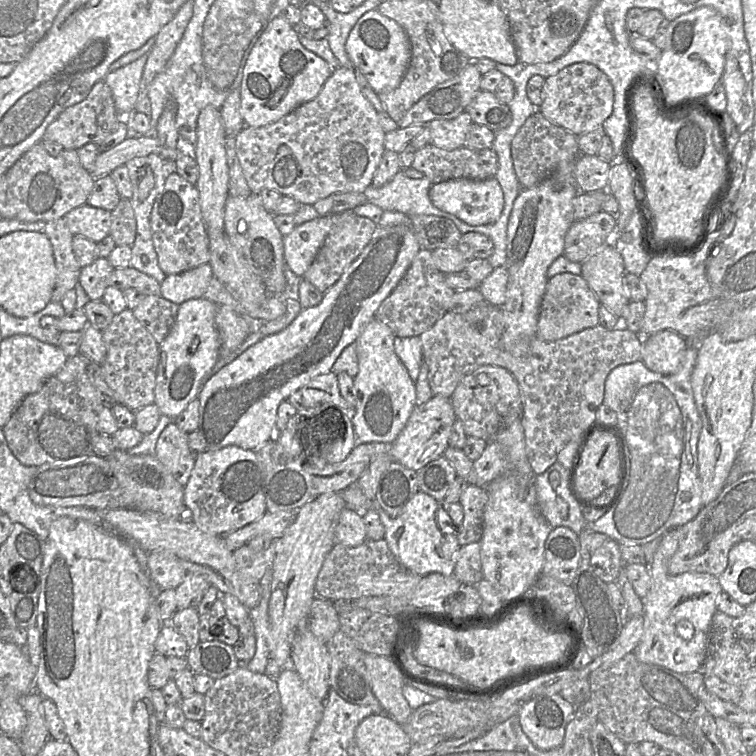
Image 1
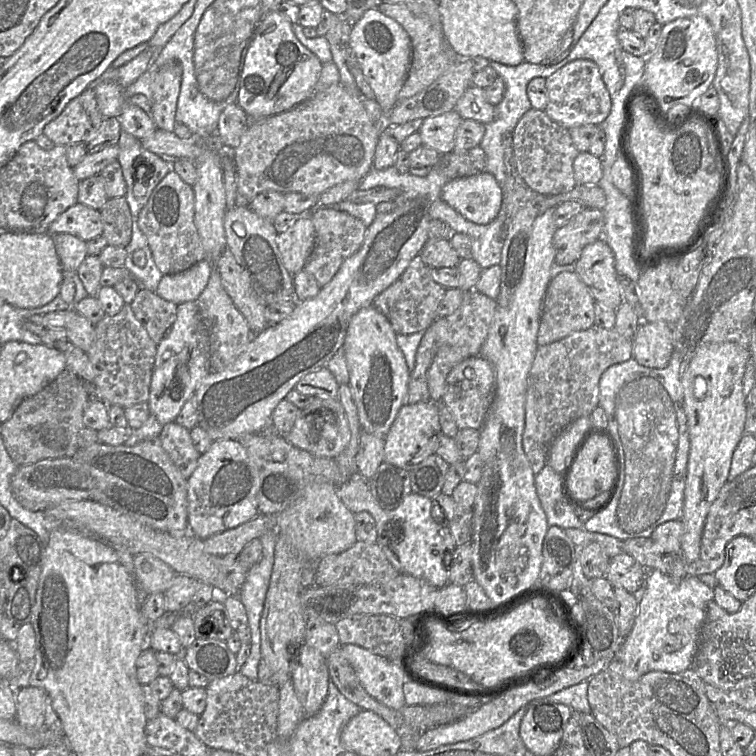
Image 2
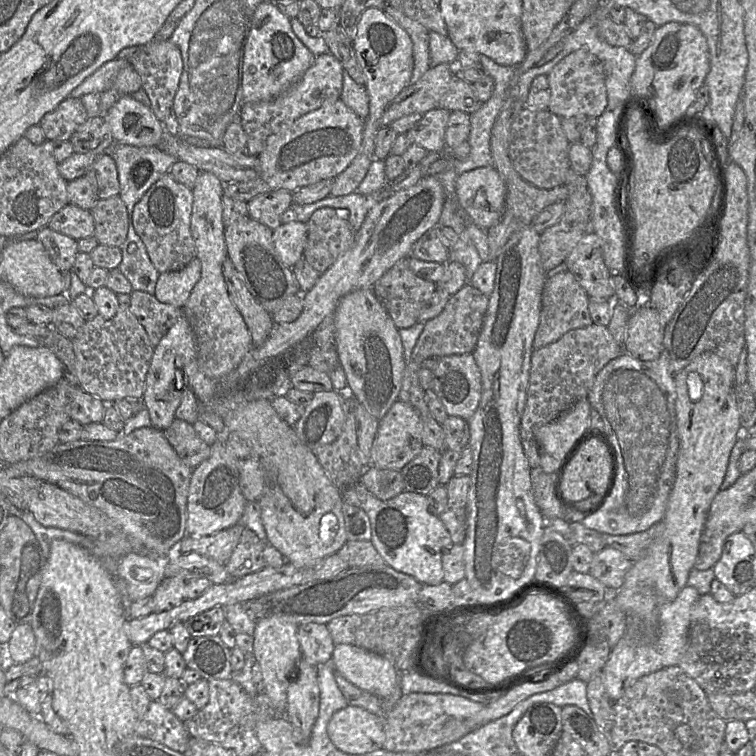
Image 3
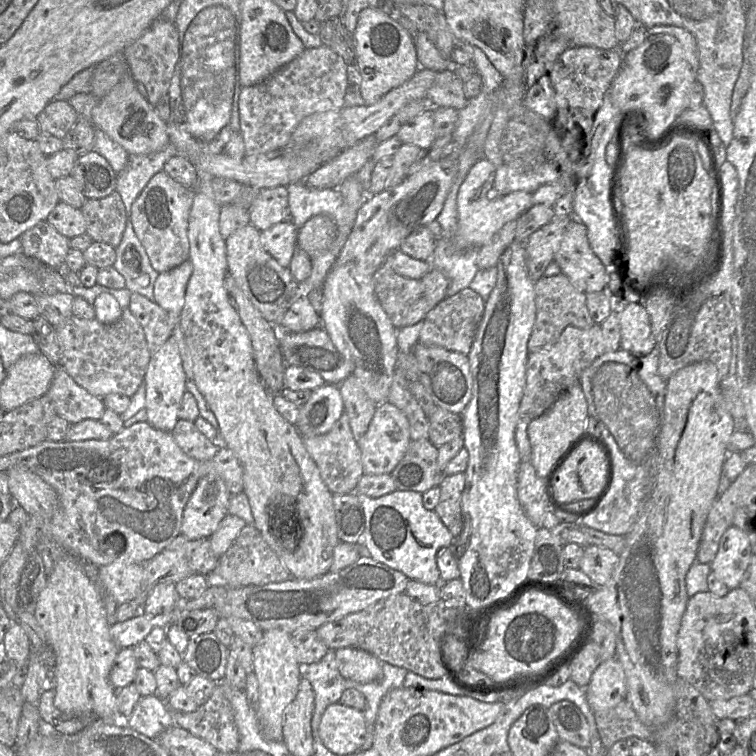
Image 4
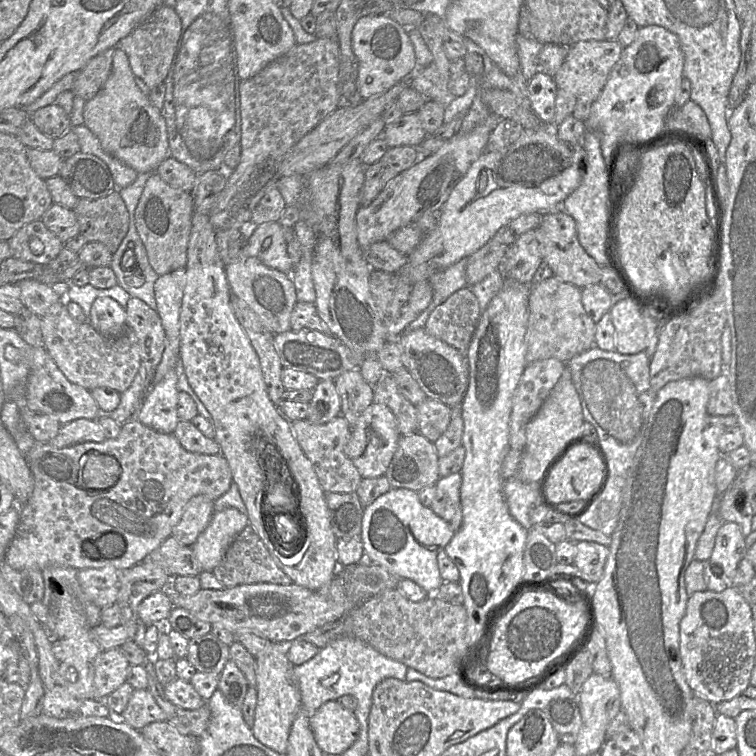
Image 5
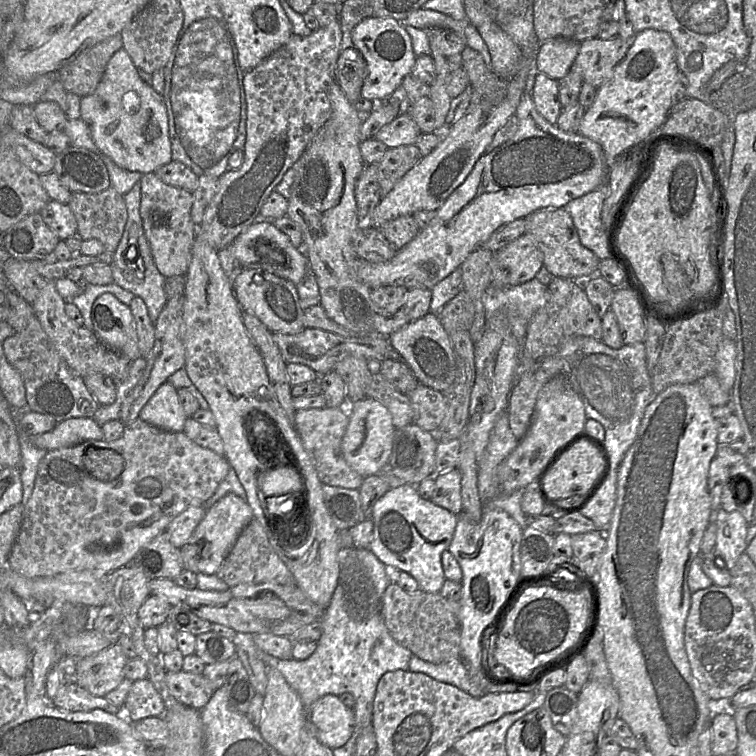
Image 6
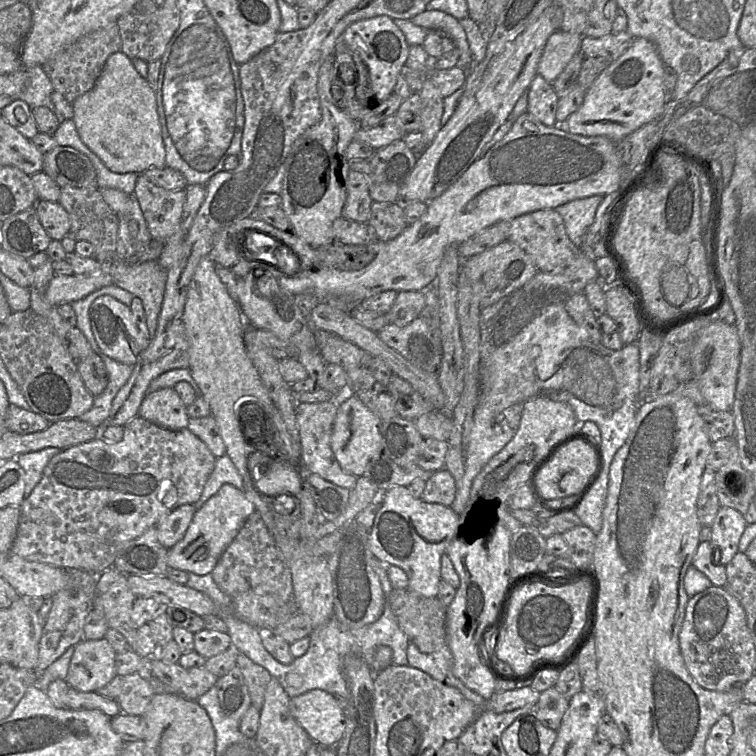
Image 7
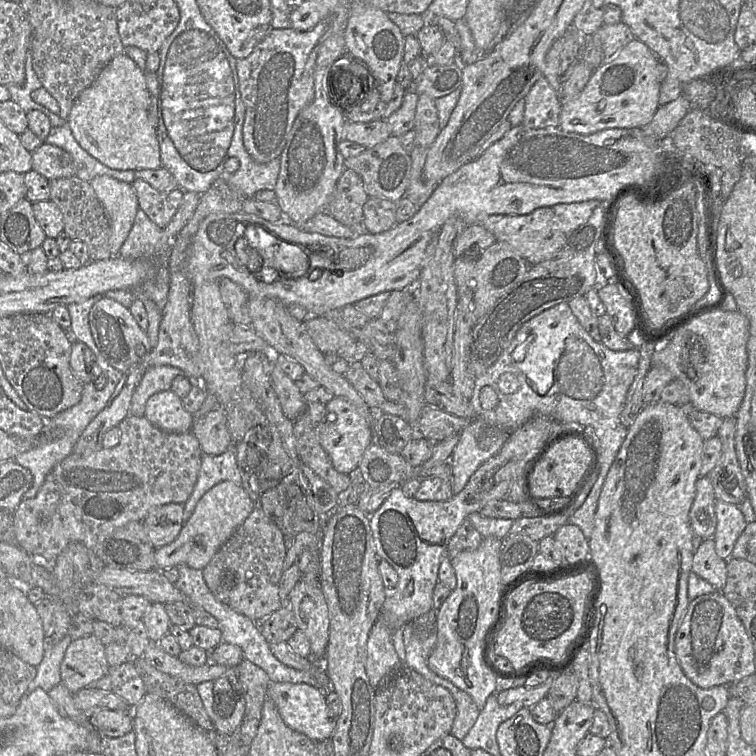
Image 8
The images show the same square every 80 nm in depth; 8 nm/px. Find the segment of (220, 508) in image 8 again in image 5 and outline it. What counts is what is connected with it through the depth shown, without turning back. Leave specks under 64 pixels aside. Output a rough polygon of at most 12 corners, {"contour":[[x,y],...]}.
{"contour":[[235,508],[214,513],[191,546],[213,571],[248,516]]}

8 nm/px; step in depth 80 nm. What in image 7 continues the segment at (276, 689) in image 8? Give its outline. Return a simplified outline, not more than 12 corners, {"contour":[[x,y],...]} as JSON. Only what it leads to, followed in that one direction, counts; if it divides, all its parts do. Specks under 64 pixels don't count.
{"contour":[[313,689],[290,710],[310,738],[334,747],[346,715],[334,695]]}

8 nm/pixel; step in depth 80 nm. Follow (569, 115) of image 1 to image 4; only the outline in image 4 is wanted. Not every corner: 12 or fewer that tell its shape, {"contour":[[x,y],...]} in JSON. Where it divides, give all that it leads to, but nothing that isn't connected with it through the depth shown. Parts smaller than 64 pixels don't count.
{"contour":[[570,46],[549,73],[557,108],[596,113],[618,48]]}

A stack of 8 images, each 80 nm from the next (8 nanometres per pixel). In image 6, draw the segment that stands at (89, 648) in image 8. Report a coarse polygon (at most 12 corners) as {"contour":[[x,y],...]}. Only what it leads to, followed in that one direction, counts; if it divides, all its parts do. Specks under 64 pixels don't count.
{"contour":[[117,645],[77,658],[73,681],[104,697],[124,680]]}

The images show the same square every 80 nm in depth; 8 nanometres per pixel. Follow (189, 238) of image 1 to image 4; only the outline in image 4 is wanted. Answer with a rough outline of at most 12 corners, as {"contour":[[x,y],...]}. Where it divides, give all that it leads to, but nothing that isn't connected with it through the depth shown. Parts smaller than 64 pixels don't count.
{"contour":[[161,171],[131,219],[158,273],[189,259],[194,190]]}

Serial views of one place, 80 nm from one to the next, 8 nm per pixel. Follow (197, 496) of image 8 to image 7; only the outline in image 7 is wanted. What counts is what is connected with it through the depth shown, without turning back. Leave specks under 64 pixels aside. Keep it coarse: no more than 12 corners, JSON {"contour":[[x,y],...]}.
{"contour":[[227,454],[216,458],[200,498],[200,509],[224,484],[244,492],[242,477]]}

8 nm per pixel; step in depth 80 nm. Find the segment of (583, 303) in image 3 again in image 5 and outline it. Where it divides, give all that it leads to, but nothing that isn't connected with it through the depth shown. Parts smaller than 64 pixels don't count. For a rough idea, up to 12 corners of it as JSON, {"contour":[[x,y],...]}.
{"contour":[[530,285],[526,364],[566,363],[594,346],[580,288]]}

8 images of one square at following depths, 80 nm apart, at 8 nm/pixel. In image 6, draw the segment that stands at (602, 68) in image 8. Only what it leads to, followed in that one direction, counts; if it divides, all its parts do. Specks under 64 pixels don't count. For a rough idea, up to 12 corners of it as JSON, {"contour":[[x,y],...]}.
{"contour":[[636,32],[578,132],[609,163],[662,127],[679,80],[667,32]]}

